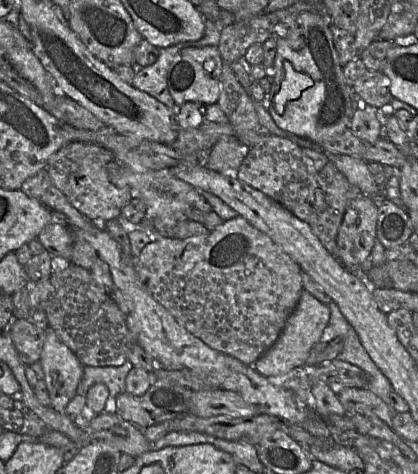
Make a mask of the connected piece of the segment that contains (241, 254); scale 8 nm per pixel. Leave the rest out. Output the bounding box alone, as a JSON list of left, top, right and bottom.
[135,215,304,366]

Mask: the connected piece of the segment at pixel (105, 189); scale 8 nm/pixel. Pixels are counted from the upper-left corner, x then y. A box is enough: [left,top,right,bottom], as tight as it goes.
[45,142,133,223]

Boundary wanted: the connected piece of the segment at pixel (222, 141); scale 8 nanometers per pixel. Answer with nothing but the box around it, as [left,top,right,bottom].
[206,136,248,174]

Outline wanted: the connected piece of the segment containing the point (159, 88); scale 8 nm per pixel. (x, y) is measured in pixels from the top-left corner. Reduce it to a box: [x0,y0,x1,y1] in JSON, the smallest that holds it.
[131,44,180,110]

